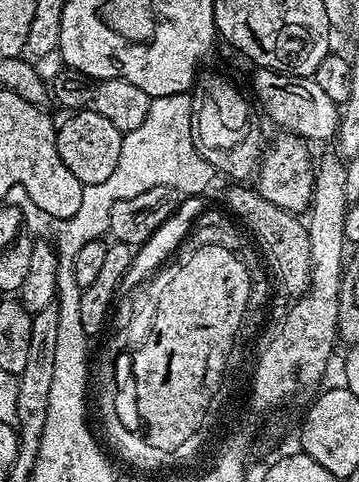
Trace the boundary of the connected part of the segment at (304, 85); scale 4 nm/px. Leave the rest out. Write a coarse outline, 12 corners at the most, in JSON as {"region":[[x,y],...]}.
{"region":[[255,67],[258,104],[306,140],[333,141],[340,108],[309,76]]}

